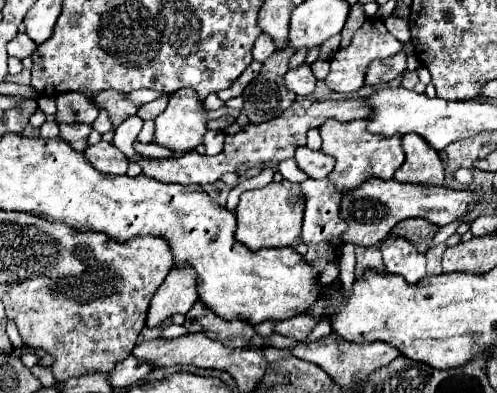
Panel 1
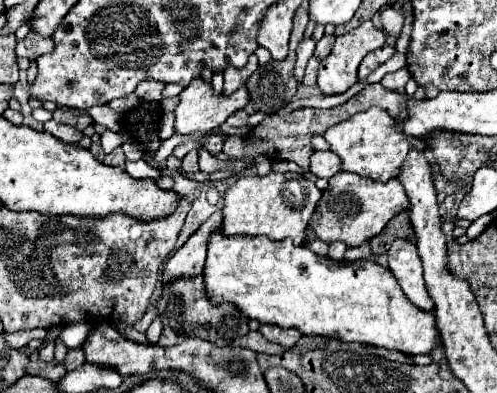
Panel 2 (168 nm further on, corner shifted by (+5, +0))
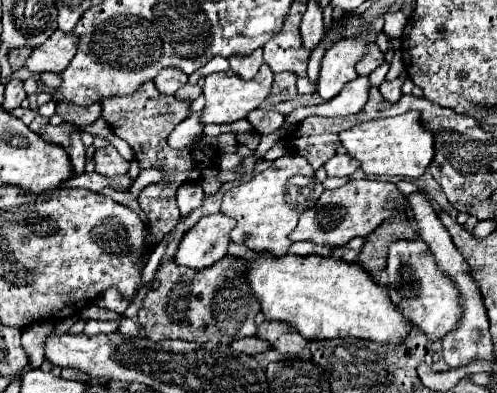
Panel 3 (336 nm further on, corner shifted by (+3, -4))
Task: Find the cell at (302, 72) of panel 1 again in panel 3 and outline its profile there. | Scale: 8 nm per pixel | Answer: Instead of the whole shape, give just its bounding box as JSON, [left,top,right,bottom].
[301,1,325,51]

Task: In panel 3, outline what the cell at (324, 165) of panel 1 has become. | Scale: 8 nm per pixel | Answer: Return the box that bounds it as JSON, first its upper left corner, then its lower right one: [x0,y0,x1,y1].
[325,155,359,177]

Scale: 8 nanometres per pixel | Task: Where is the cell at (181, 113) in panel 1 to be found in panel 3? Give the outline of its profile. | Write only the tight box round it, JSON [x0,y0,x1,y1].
[201,63,273,125]

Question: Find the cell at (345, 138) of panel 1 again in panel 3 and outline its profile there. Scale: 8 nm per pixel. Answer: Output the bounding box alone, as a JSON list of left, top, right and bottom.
[339,111,433,179]

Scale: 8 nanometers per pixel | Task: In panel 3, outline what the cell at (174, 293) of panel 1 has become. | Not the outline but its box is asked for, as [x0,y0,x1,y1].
[175,213,235,269]

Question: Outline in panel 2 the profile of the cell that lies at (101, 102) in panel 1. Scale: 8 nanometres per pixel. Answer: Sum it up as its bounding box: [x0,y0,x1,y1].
[135,79,167,101]

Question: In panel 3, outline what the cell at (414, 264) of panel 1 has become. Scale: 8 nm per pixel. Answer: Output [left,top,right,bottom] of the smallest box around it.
[387,239,461,339]

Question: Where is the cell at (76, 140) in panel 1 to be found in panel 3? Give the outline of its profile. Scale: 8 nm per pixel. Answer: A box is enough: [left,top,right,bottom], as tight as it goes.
[57,103,101,129]

